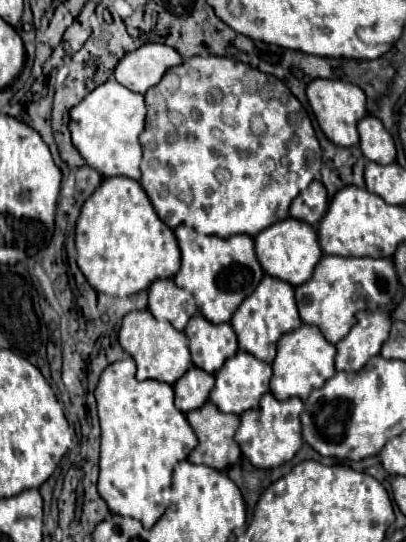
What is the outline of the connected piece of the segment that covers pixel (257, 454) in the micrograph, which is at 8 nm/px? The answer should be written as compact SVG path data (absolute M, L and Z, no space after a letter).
M265 393L257 409L249 409L241 415L241 425L235 433L235 441L239 443L243 455L255 467L261 467L261 469L279 467L291 461L303 445L301 419L299 419L301 413L303 413L303 401L299 397L289 397L285 401L279 401L271 393Z

